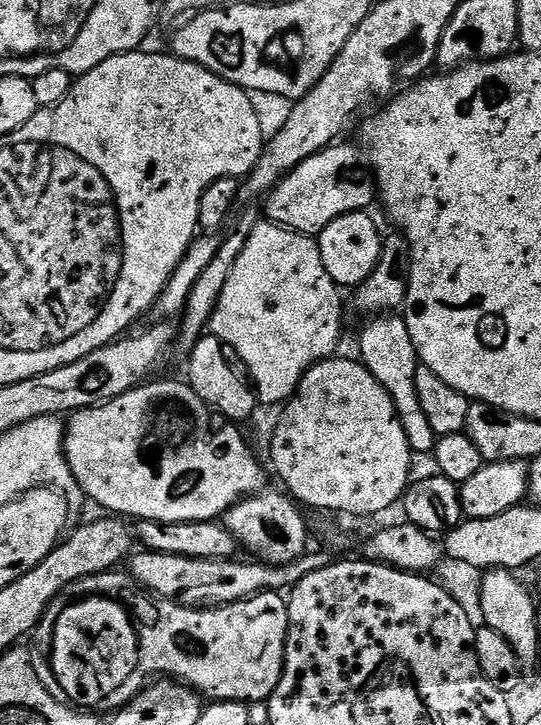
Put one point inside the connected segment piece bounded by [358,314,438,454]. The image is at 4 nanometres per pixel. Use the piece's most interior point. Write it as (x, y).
(386, 349)

